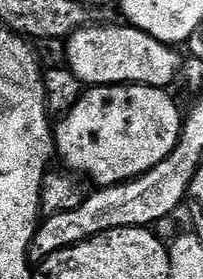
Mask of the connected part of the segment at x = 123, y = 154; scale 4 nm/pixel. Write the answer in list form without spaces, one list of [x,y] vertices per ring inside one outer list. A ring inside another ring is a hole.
[[[94,85],[85,88],[76,106],[55,122],[55,156],[60,156],[65,170],[81,178],[89,177],[96,187],[121,185],[123,181],[141,177],[162,163],[162,159],[166,159],[180,142],[182,109],[180,113],[170,94],[168,89],[155,89],[149,85]]]

